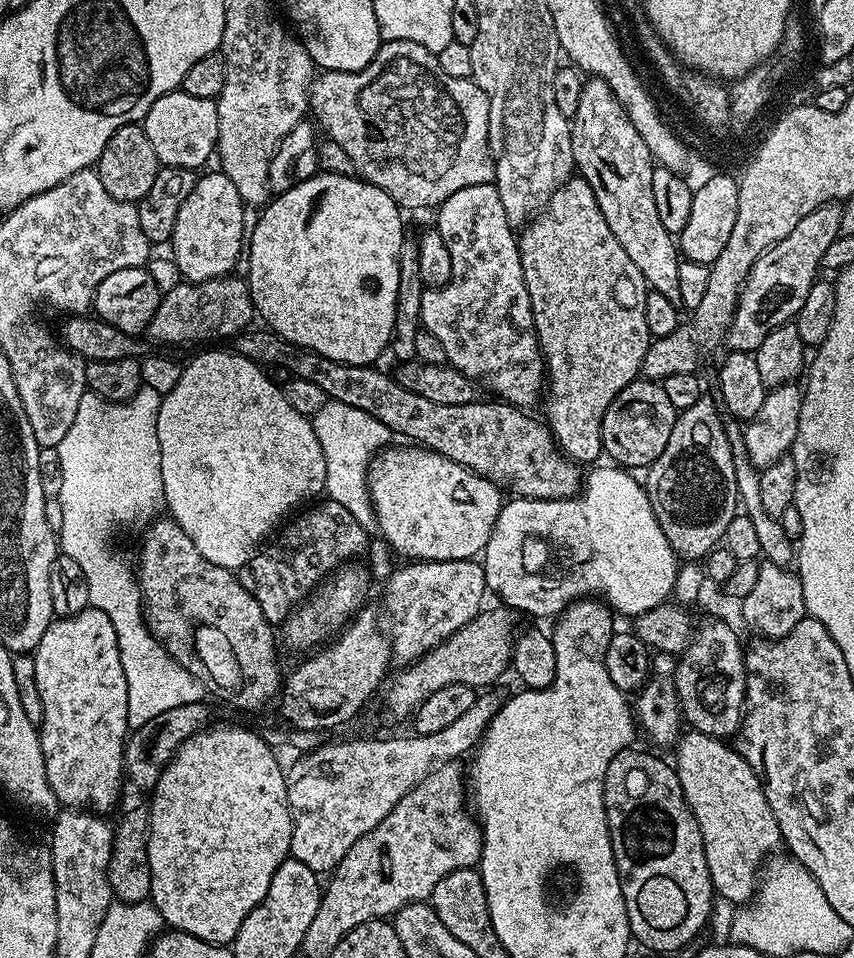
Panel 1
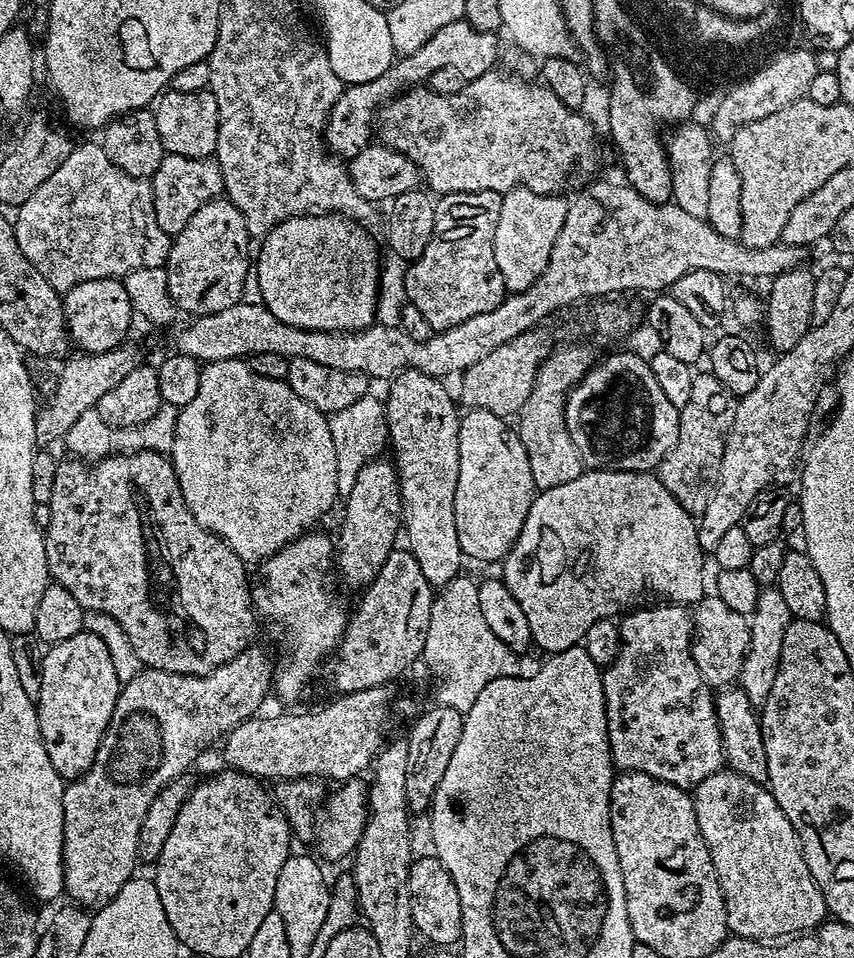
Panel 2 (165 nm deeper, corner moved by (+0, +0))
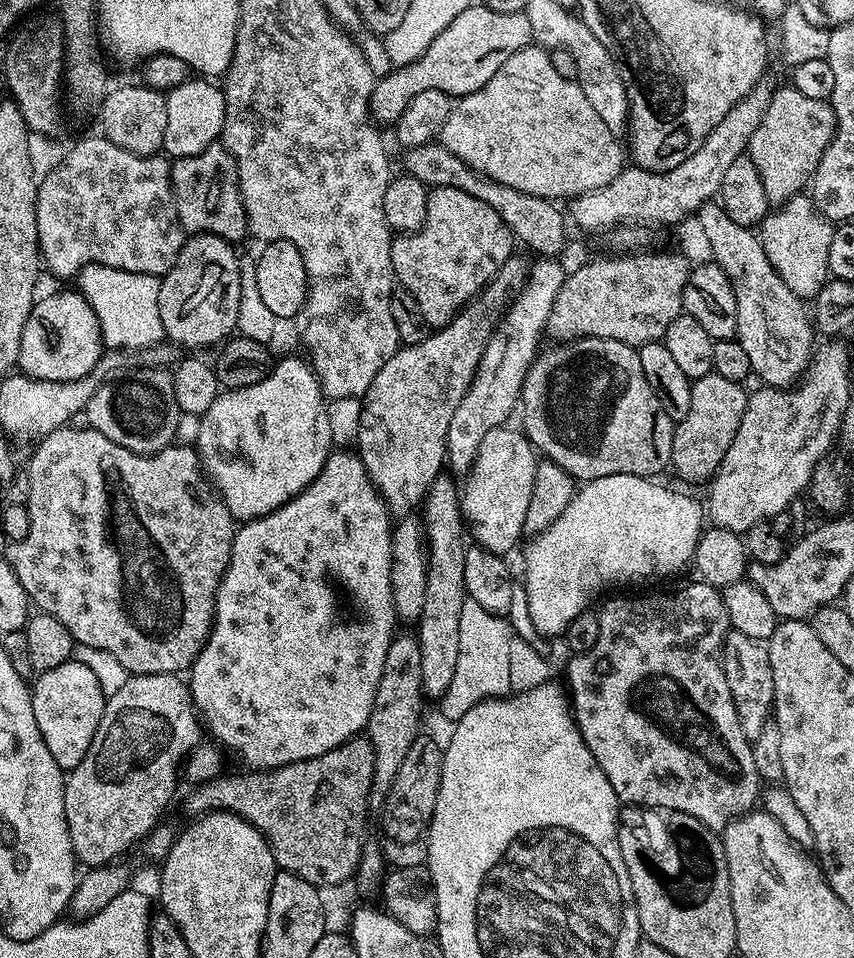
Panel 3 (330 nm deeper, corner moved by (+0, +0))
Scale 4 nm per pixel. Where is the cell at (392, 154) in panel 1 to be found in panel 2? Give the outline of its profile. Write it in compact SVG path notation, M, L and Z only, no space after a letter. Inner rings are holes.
M493 70L482 74L477 80L470 80L465 83L462 90L447 96L433 92L427 86L417 86L401 92L398 96L383 105L378 112L378 140L387 148L398 150L414 162L414 166L420 169L423 183L427 185L433 193L447 194L449 192L481 192L490 190L491 192L506 193L512 188L529 188L538 194L553 194L561 191L560 187L567 182L571 176L577 176L580 182L587 181L592 175L591 172L596 168L596 132L592 129L592 124L580 110L568 108L558 100L550 89L541 86L539 83L528 85L526 81L519 80L516 76L503 76L500 70Z

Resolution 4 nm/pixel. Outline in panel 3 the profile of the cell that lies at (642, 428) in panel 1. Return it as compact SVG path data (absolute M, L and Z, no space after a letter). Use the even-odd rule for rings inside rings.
M582 336L567 342L556 342L539 353L528 368L519 407L524 408L522 431L537 453L552 460L580 482L630 474L645 478L666 469L672 462L674 421L654 398L646 374L642 374L639 351L633 345L617 340Z

